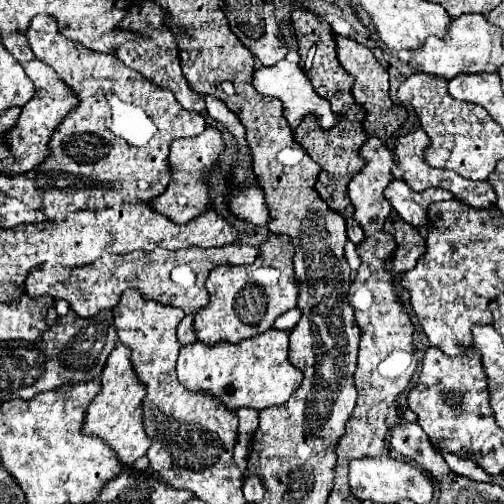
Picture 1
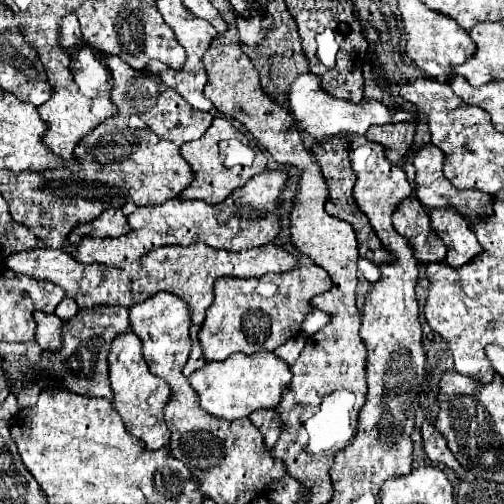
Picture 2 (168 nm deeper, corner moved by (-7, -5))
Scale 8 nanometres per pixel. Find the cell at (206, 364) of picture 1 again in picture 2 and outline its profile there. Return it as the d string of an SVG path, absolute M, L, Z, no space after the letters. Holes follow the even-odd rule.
M273 352L263 354L233 354L221 362L207 362L203 368L189 376L191 386L201 398L201 406L213 416L235 420L249 416L257 408L275 408L281 402L281 394L291 380L289 366Z

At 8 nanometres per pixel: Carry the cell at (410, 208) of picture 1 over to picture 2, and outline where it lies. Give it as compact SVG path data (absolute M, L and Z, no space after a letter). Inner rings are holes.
M455 208L431 210L429 218L431 218L433 230L443 238L447 246L445 262L451 268L459 268L483 252L467 220L463 216L457 216Z

